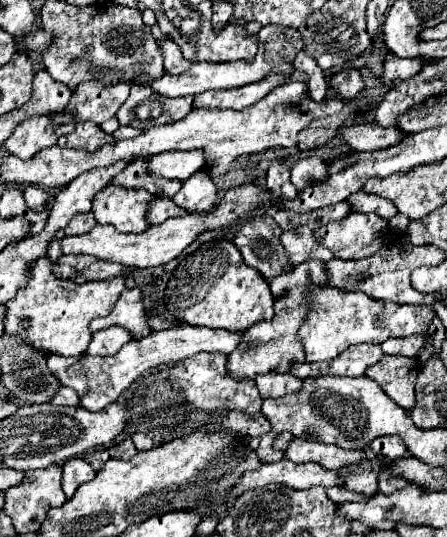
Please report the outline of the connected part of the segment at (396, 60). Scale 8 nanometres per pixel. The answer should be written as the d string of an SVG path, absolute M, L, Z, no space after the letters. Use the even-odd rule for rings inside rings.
M389 53L383 63L383 75L379 77L383 87L393 87L399 81L407 81L409 77L415 77L421 71L421 65L425 61L421 57L415 59L401 59L395 53Z

